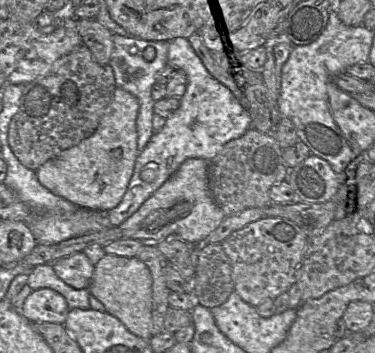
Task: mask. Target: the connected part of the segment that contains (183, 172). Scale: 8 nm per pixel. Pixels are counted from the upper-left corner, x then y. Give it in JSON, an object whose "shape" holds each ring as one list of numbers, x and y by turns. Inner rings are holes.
{"shape":[[188,158,140,208,126,221,117,226,123,238,140,240,144,243,159,243,170,235,176,235,189,244,196,244,209,236,226,218,226,214,213,198,209,186,210,161,202,158]]}

